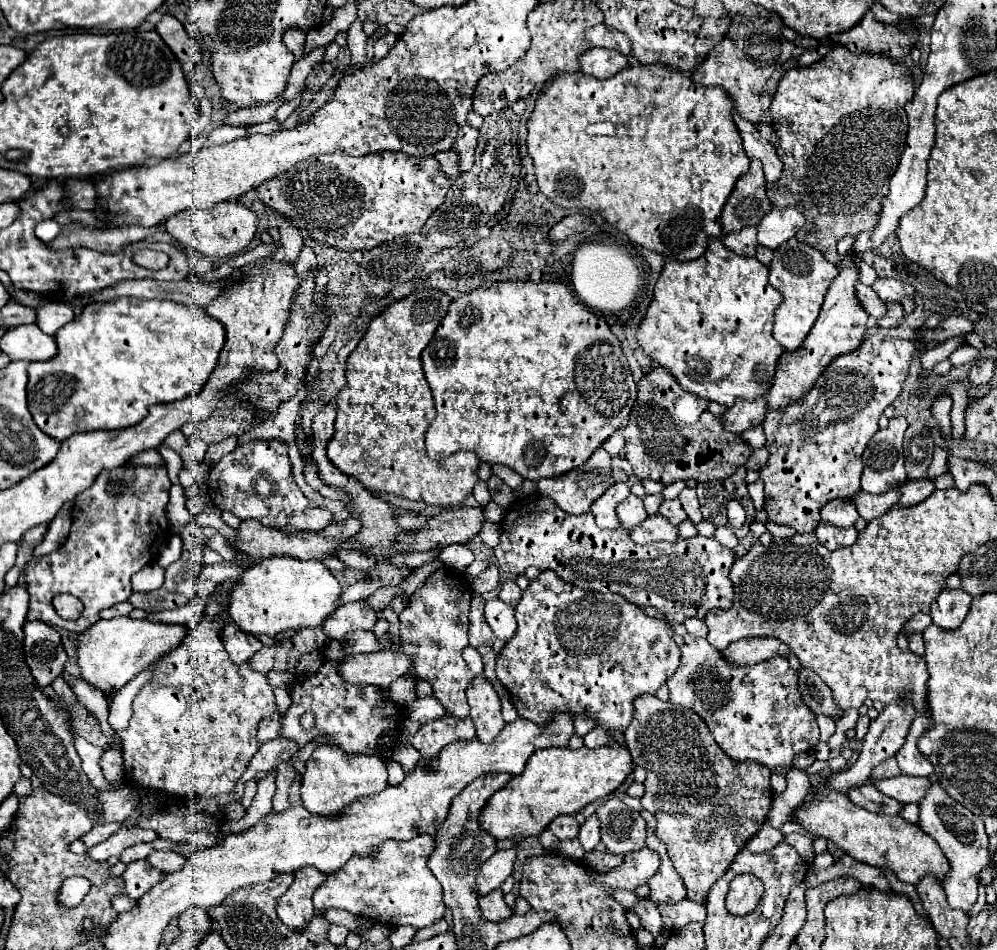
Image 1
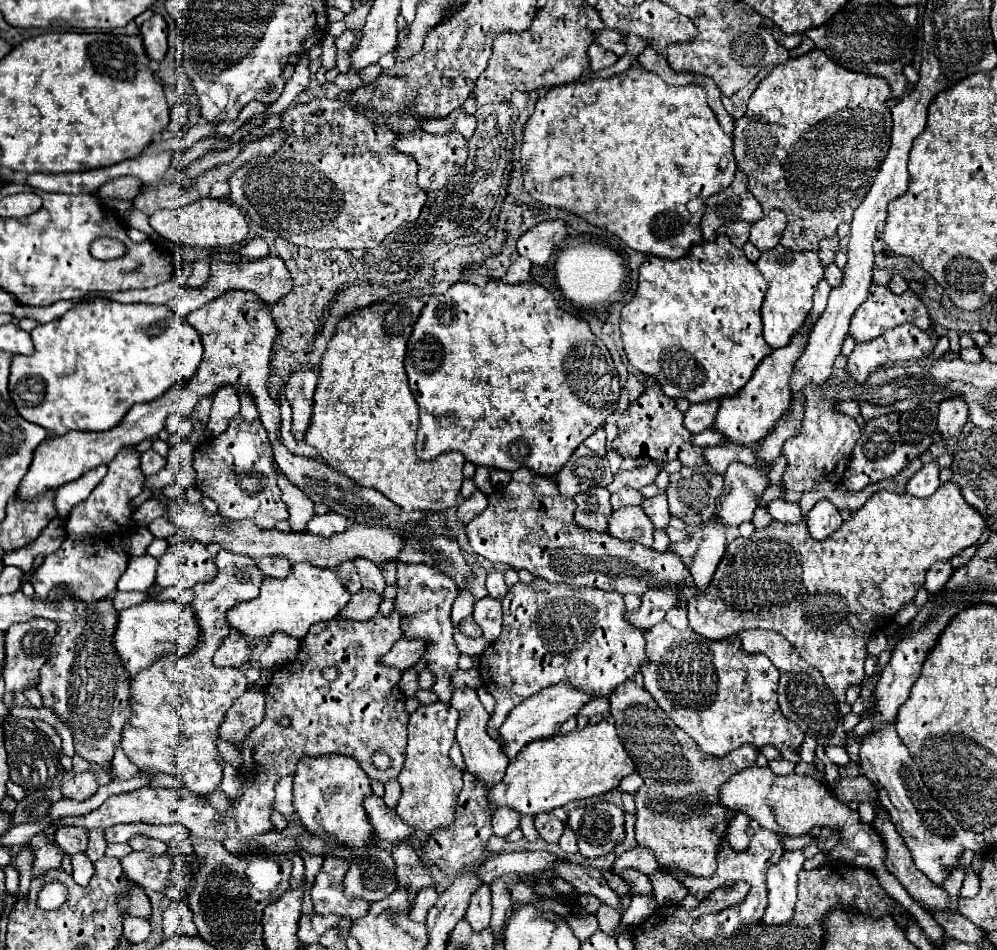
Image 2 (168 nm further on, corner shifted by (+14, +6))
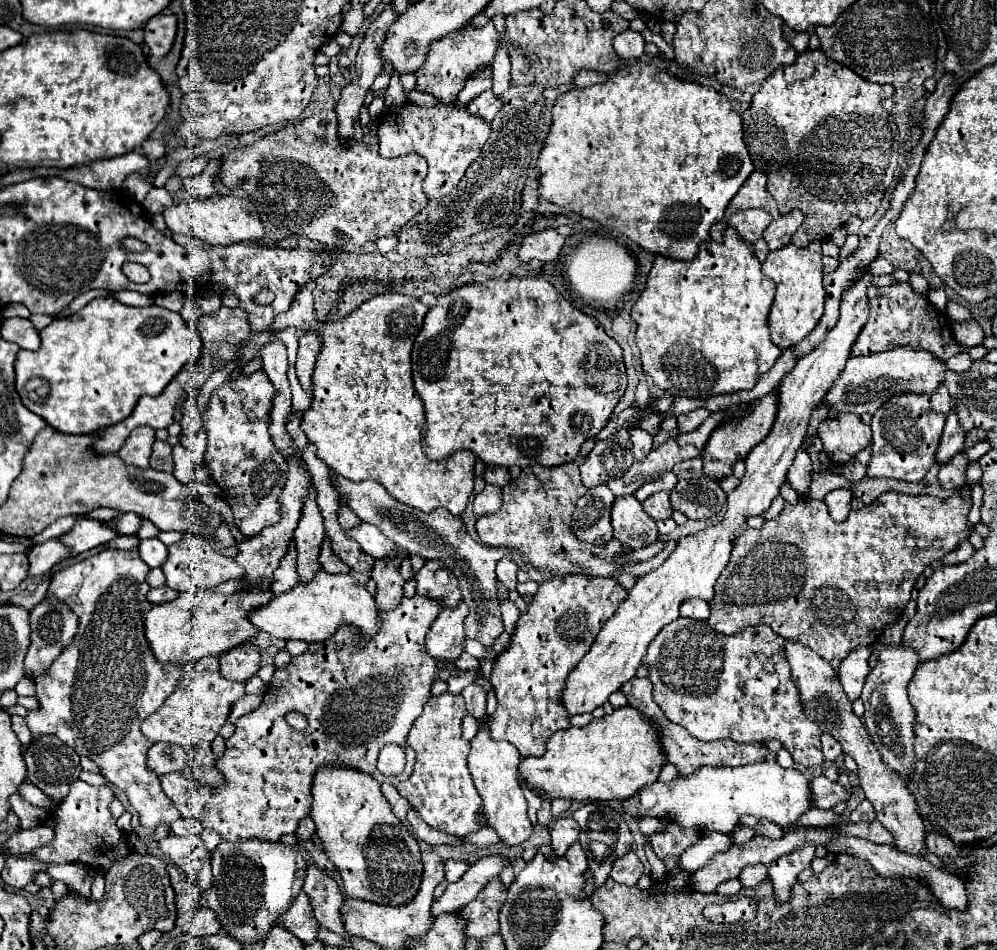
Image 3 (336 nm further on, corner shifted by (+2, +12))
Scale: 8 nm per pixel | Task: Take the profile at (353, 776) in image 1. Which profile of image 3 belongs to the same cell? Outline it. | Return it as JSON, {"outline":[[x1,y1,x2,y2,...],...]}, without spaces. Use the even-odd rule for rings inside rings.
{"outline":[[322,766,314,776,312,798,310,818,342,876,348,898,400,906,416,894,422,876,418,840,394,816,380,784,370,774,346,766]]}

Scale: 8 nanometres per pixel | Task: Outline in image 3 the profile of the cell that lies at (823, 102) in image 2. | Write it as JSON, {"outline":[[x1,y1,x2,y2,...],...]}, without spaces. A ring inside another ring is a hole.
{"outline":[[806,50,802,54,798,54,796,62,790,64,790,66,780,66,764,84,762,88,754,94,752,98,752,104,750,108,742,114,742,126,744,126,744,142,746,142,746,148,750,152,750,158,754,162,754,166,758,170,764,170,766,176,768,176,768,192,772,194,772,198,776,200,778,204,778,210,780,212,788,212,792,208,798,208,804,212,804,222,802,226,796,230,796,234,792,236,792,244,798,246,798,248,804,248,808,246,810,242,814,240,826,240,834,228,840,228,846,224,846,220,850,216,860,216,862,220,864,218,872,218,878,210,878,206,882,204,884,200,884,194,886,190,890,190,892,186,892,180,894,180,894,174,896,174,896,168,898,168,898,156,900,156,900,134,898,134,898,126,896,126,896,120,894,116,890,116,888,112,882,110,882,100,884,98,890,98,894,94,894,88,890,84,874,84,874,82,868,82,864,80,862,76,858,76,856,72,852,72,850,68,846,68,844,64,840,62,834,62,832,58,828,58,824,52,820,50]]}

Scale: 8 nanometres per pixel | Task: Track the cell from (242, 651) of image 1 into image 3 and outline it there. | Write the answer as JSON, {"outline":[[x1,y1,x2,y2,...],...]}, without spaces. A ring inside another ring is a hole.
{"outline":[[248,640,248,644,240,644,238,648,230,648,220,654,220,672,228,680,246,682,250,676,254,676,262,662,262,652,256,646,254,640]]}

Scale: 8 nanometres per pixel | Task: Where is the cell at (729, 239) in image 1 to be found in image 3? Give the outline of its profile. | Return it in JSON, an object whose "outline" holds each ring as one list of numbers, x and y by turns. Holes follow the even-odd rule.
{"outline":[[758,208,742,210,730,218,730,226,736,228,738,234,750,244,762,238,762,232,770,222,772,222,772,216,766,210,758,210]]}

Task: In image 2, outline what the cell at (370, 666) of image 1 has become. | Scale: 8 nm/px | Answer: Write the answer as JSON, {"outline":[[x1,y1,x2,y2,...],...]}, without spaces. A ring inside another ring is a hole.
{"outline":[[400,638,392,650,384,656,384,664,394,666,398,670,408,670,412,666,416,666,424,656,424,642,416,640,416,638]]}

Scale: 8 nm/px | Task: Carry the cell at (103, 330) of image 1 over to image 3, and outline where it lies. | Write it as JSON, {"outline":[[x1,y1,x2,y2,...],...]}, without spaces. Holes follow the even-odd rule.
{"outline":[[94,298,78,314,50,322,40,330,42,346,36,352,20,350,16,356,16,390,22,404,64,434,92,434,128,418,140,396,158,396,172,378,202,354,202,338,178,312,162,306,126,306,116,298]]}

